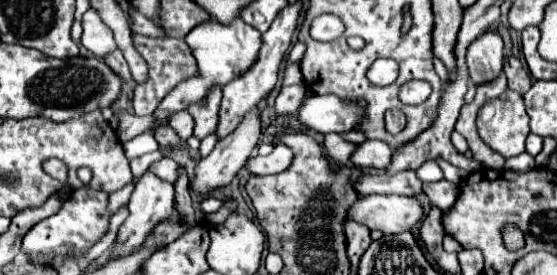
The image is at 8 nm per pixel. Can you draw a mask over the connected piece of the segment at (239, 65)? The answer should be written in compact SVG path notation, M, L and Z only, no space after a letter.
M240 18L234 20L230 26L224 26L216 20L208 20L200 26L196 26L194 30L190 30L190 34L186 36L186 44L190 46L192 50L192 56L196 58L196 64L198 64L198 74L196 76L190 76L190 80L184 80L180 82L162 102L160 106L154 110L154 124L144 130L142 134L138 134L134 140L126 142L126 158L128 160L134 160L134 158L140 158L148 152L154 152L158 150L158 142L154 138L154 132L162 126L166 126L170 122L170 116L180 112L180 110L186 110L190 104L194 102L202 102L210 88L218 86L218 88L224 88L226 82L232 82L236 76L240 74L246 74L246 70L250 70L250 66L254 66L254 62L258 60L258 52L260 52L260 44L262 44L262 38L258 34L258 30L254 30L252 26L248 26L246 22L242 22Z

